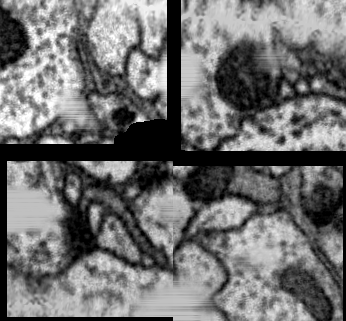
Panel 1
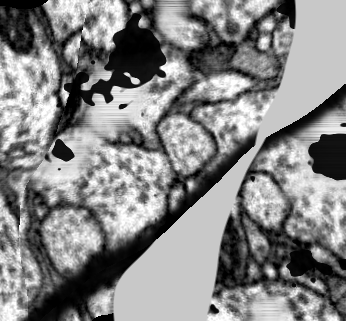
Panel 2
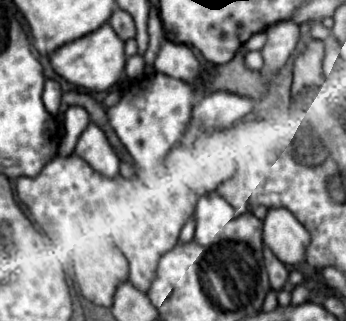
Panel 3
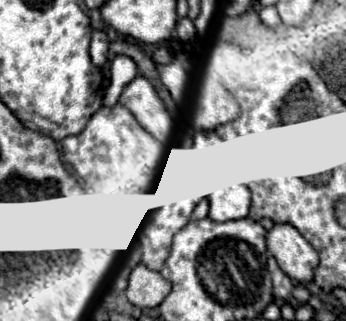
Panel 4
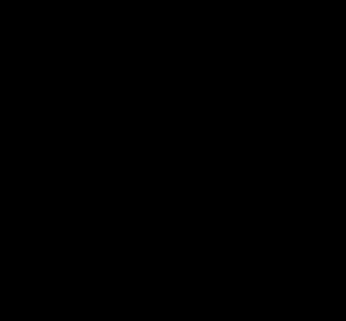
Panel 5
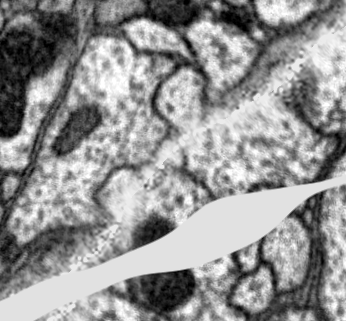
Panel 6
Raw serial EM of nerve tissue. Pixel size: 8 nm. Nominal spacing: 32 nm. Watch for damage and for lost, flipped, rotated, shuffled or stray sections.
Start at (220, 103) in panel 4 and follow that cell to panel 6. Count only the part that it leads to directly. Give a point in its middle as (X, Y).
(179, 99)

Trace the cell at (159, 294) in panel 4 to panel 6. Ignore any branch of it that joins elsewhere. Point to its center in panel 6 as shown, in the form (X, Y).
(255, 291)

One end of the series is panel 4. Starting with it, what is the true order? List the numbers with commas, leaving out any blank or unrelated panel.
4, 3, 2, 1, 6

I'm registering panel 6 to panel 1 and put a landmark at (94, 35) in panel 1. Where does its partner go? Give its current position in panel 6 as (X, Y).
(303, 246)

